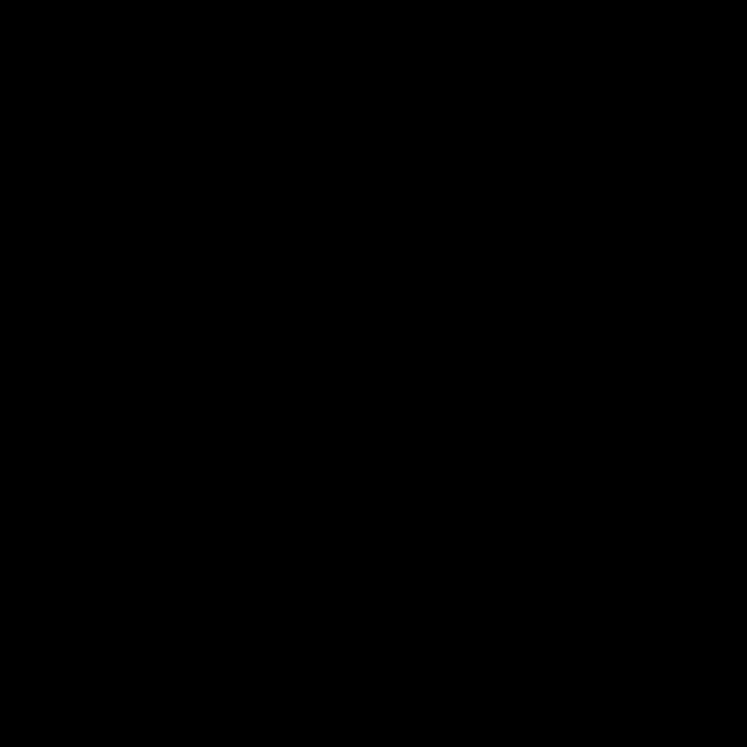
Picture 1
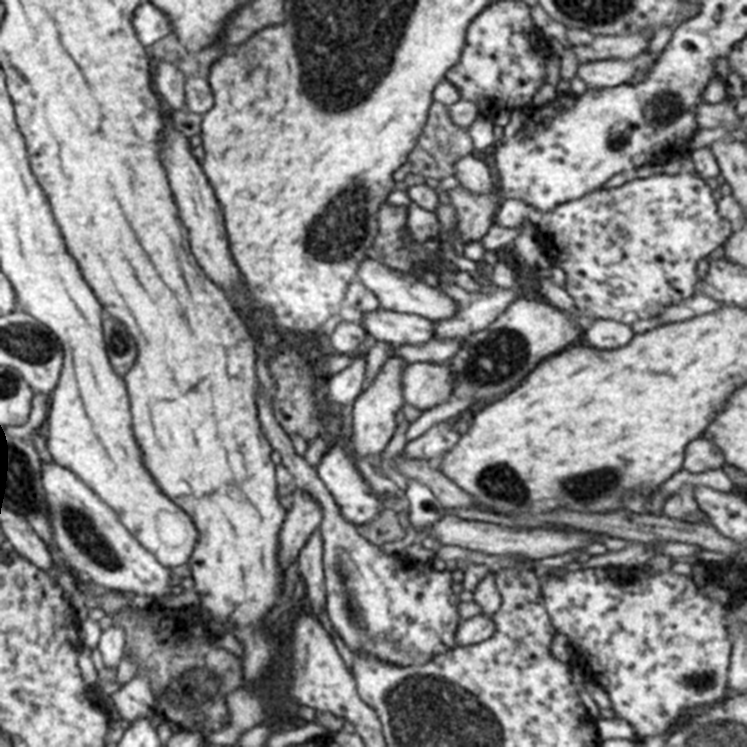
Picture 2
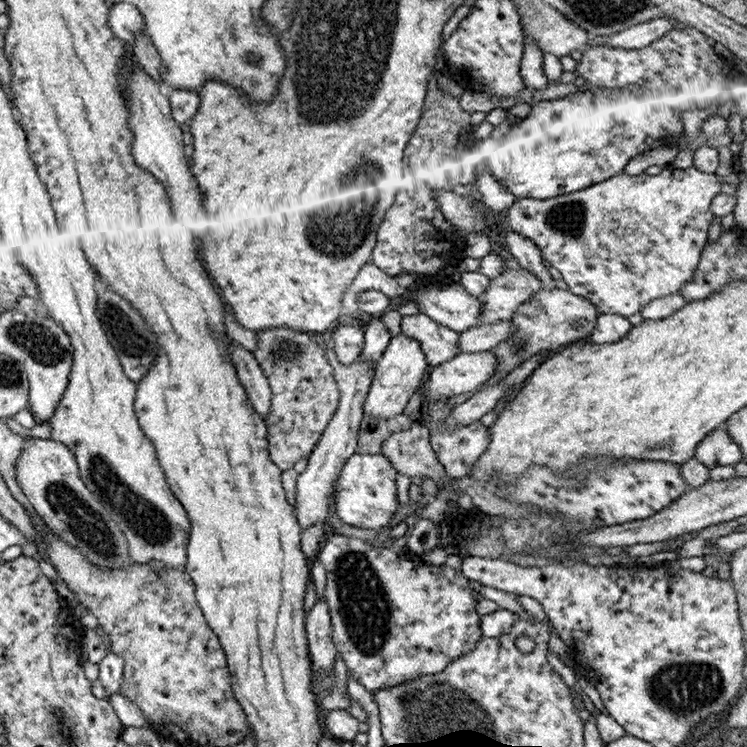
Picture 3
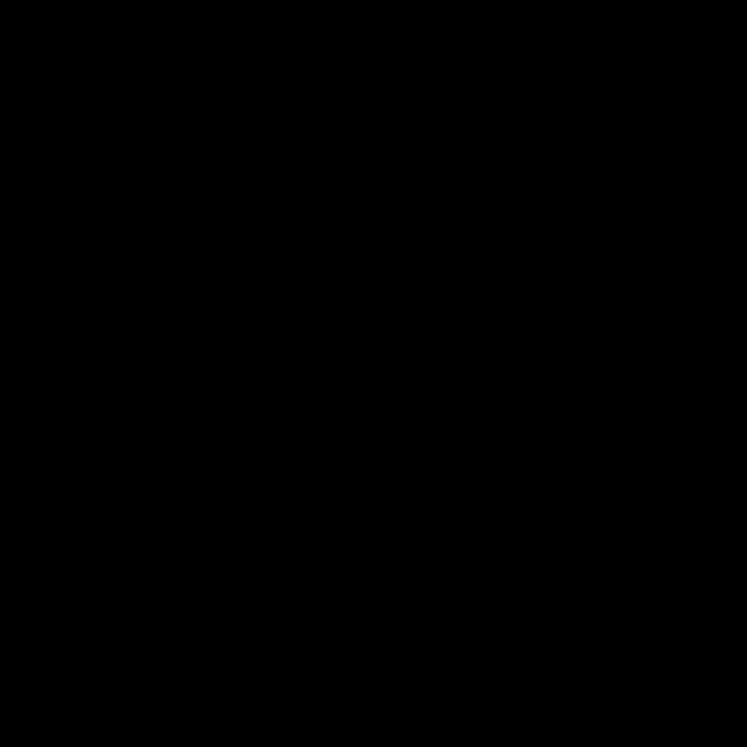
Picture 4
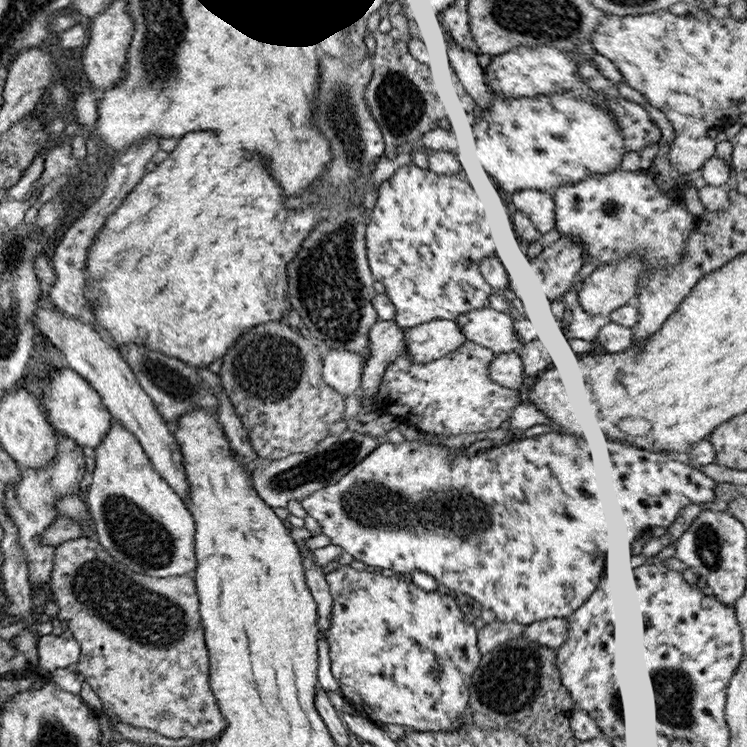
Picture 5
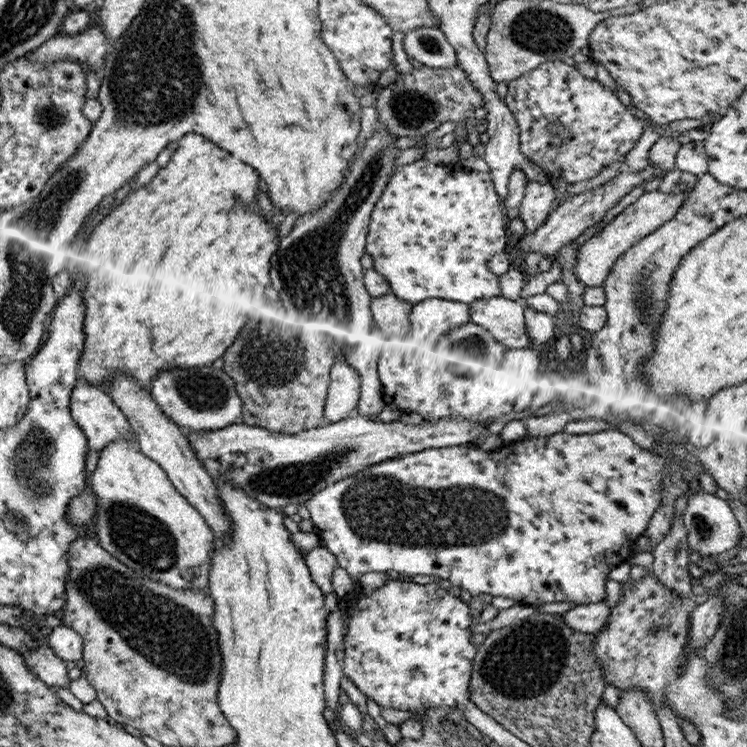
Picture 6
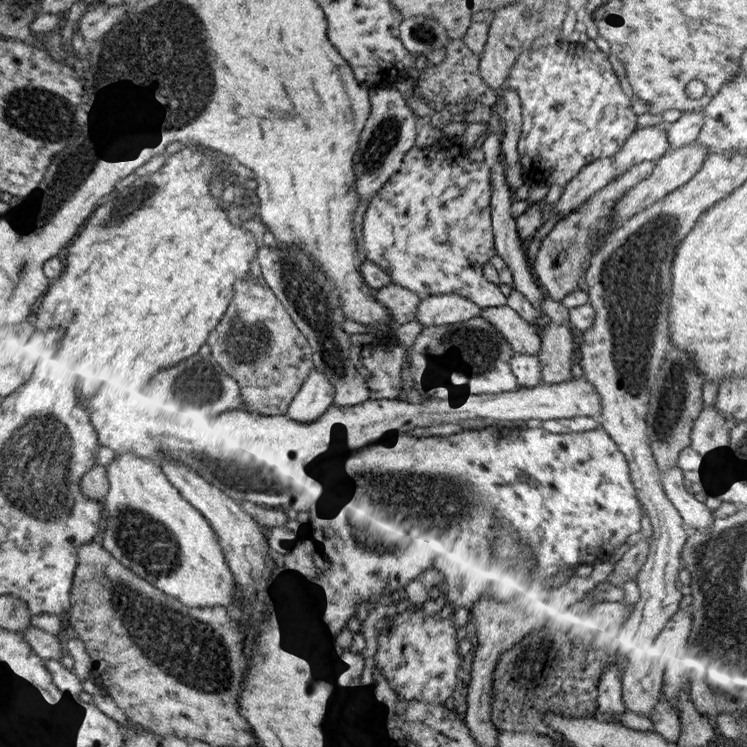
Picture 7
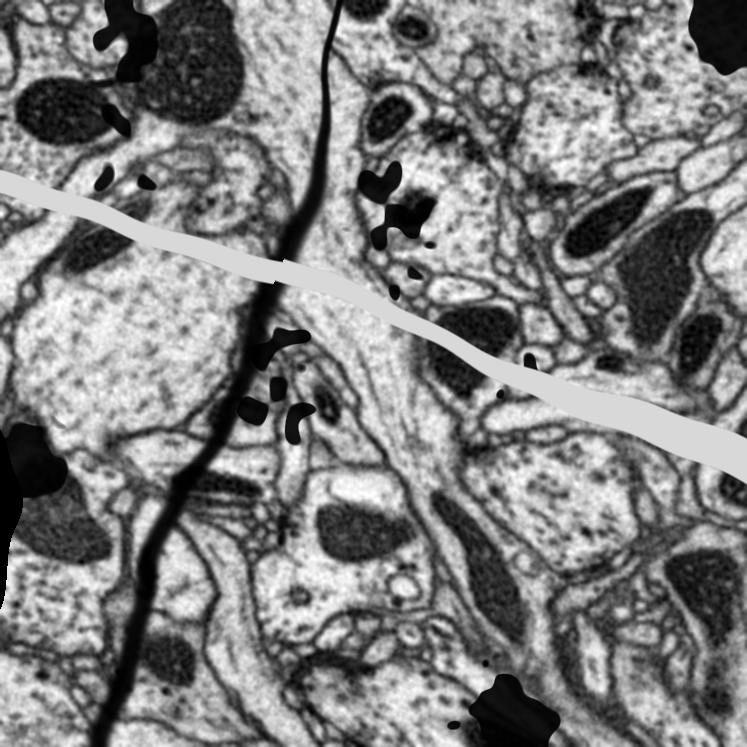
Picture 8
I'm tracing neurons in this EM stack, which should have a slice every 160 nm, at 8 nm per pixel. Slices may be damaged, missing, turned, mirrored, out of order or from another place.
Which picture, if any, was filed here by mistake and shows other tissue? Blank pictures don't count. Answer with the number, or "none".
none

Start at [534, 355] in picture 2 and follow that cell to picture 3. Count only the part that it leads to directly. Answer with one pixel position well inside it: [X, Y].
[549, 319]

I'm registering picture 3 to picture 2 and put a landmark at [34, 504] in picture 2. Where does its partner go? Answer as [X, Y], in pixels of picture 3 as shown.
[39, 503]

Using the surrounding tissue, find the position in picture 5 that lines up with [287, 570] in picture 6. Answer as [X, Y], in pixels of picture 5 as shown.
[279, 567]

